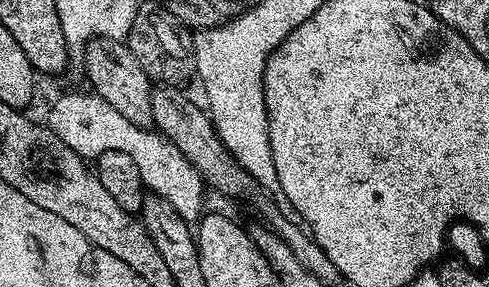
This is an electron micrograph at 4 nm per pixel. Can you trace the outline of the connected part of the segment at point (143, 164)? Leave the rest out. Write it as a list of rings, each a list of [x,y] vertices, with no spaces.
[[[86,92],[61,96],[49,109],[45,118],[47,127],[86,160],[93,161],[107,151],[122,151],[132,156],[133,163],[141,172],[144,186],[152,194],[165,199],[184,221],[196,222],[203,213],[201,203],[205,186],[200,174],[177,150],[176,145],[156,130],[130,123],[116,108],[110,107],[103,97]]]

